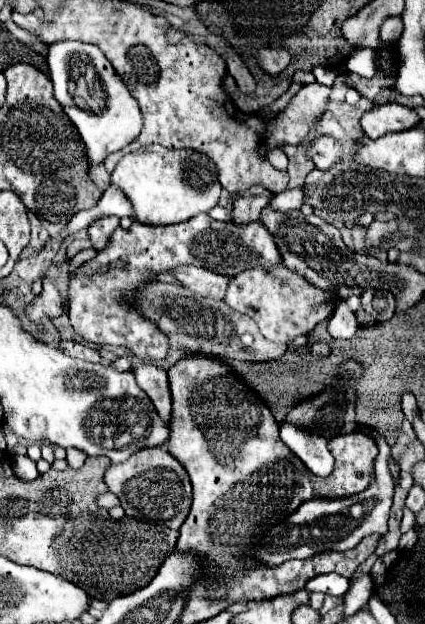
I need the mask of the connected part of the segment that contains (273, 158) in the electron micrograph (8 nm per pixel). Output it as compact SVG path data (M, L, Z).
M272 150L272 152L268 152L268 160L270 160L270 164L272 164L274 168L278 168L278 170L286 170L286 166L288 166L288 156L286 156L282 150Z

